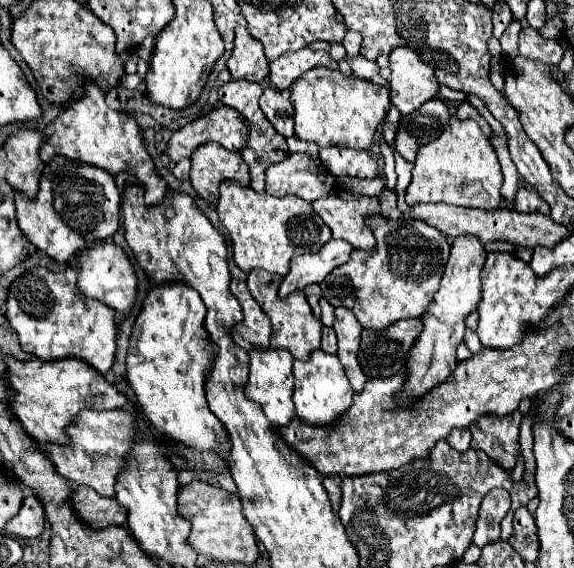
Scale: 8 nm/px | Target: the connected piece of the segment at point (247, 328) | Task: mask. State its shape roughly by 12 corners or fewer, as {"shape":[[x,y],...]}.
{"shape":[[233,279],[231,293],[243,309],[233,341],[245,351],[267,349],[269,317],[245,283]]}

